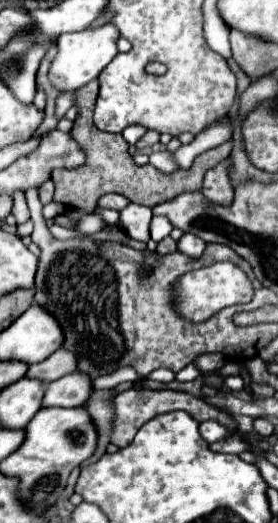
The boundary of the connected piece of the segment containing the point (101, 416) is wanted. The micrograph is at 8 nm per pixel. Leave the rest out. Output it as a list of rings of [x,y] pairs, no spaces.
[[[93,391],[91,399],[89,399],[89,407],[87,407],[89,415],[91,415],[91,421],[97,429],[97,449],[93,453],[91,459],[87,459],[81,464],[81,467],[85,467],[93,461],[97,461],[103,453],[105,453],[105,447],[109,443],[109,431],[111,431],[111,419],[113,419],[113,409],[111,409],[111,395],[109,391]]]

